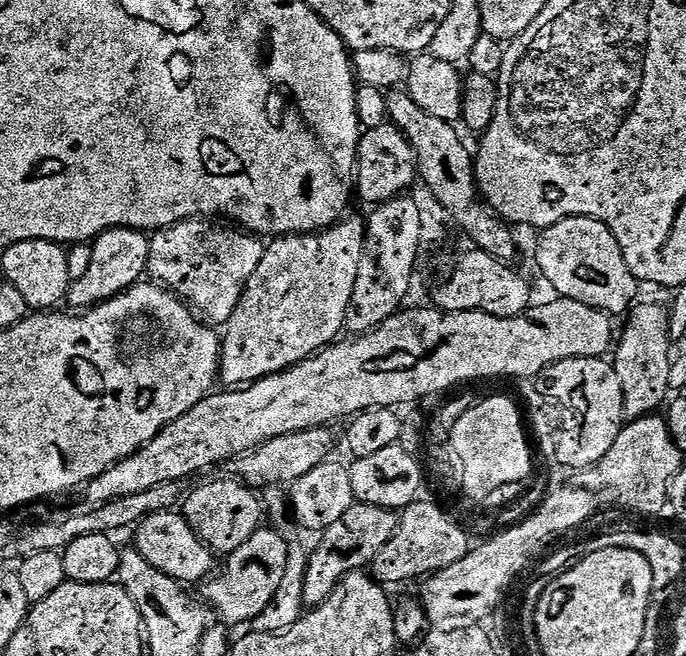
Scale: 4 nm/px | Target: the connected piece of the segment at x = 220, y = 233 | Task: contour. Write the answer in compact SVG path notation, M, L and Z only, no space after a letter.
M208 218L179 220L168 228L153 231L150 236L147 271L156 272L155 279L163 287L175 292L181 300L197 309L208 308L223 296L232 296L231 298L241 296L246 281L252 276L254 270L258 270L258 262L264 256L265 245L255 235L236 226L223 228L220 224L223 223L213 222Z

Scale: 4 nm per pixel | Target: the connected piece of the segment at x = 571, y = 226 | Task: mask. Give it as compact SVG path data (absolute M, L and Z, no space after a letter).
M566 216L551 224L549 228L539 233L540 241L536 244L536 264L540 272L552 283L557 297L574 302L582 302L591 308L599 308L609 314L627 313L637 299L632 289L634 277L626 266L624 255L620 253L618 242L612 237L612 232L601 220L592 216Z

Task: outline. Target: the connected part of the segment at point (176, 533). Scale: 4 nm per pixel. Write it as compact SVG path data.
M179 511L155 512L145 516L139 524L135 525L135 532L135 551L140 552L142 558L146 558L150 566L154 566L154 570L162 570L170 578L180 581L185 586L191 586L195 580L200 582L213 575L212 549L201 540L200 535L189 526Z

